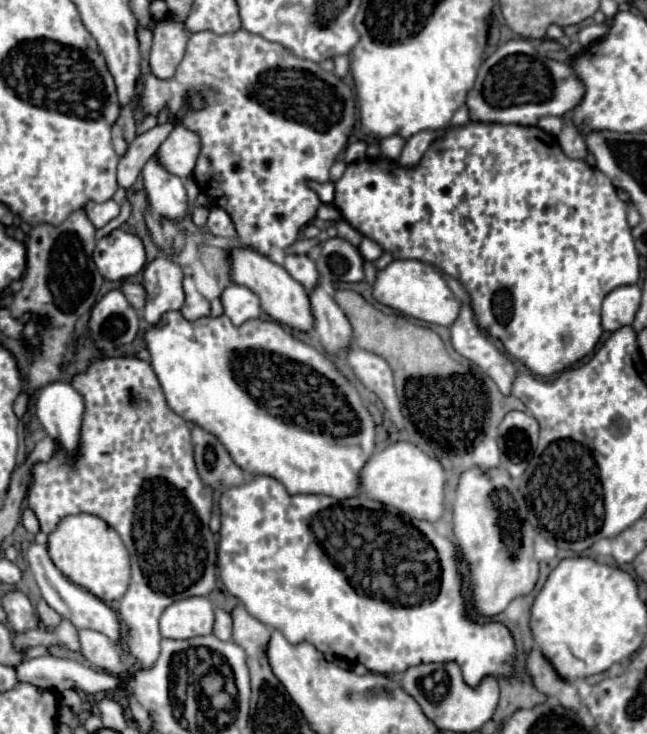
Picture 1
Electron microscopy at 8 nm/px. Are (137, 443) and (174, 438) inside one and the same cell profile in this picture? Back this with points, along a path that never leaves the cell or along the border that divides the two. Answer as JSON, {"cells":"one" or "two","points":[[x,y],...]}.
{"cells":"one","points":[[170,440]]}

